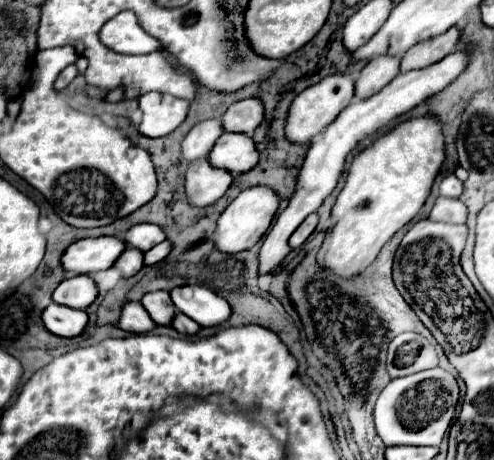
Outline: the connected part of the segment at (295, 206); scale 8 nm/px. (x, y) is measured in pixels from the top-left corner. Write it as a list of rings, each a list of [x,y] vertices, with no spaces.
[[[457,51],[457,53],[449,53],[445,59],[417,69],[417,71],[407,71],[407,73],[399,73],[385,89],[381,89],[377,95],[373,95],[367,101],[361,103],[351,103],[309,147],[307,157],[303,161],[301,173],[299,173],[299,183],[297,189],[289,201],[289,207],[277,217],[275,225],[271,227],[271,231],[265,235],[263,247],[259,251],[259,277],[267,277],[273,275],[275,269],[281,267],[281,263],[285,261],[285,257],[291,253],[289,247],[289,237],[291,233],[301,225],[301,221],[319,209],[319,205],[323,203],[323,199],[335,189],[337,179],[341,175],[341,169],[345,165],[345,157],[347,153],[361,143],[363,139],[371,137],[373,133],[377,133],[385,123],[389,123],[391,119],[407,113],[409,109],[413,109],[415,105],[419,105],[421,101],[425,101],[427,97],[439,93],[441,89],[445,89],[445,85],[449,85],[463,69],[467,63],[467,55]]]

